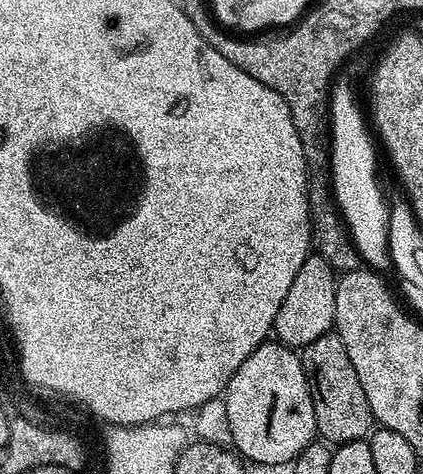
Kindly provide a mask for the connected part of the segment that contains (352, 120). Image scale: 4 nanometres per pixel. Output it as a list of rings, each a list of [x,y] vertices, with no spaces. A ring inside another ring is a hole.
[[[339,93],[329,101],[329,137],[331,133],[331,153],[329,149],[329,161],[331,157],[331,189],[335,192],[335,201],[343,212],[341,218],[355,250],[359,253],[360,262],[372,271],[384,271],[392,268],[390,244],[387,241],[389,205],[383,202],[383,193],[375,182],[375,145],[371,142],[372,130],[369,121],[359,114],[359,105],[347,93]]]

